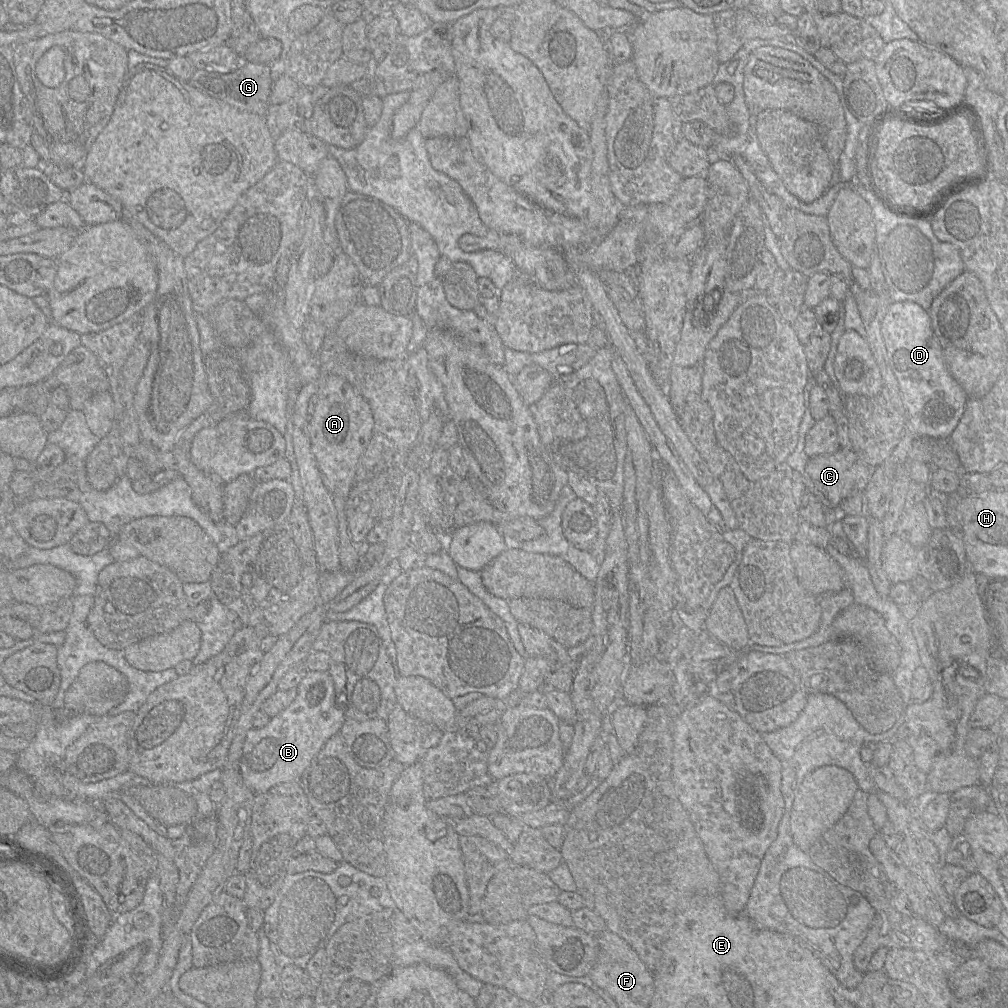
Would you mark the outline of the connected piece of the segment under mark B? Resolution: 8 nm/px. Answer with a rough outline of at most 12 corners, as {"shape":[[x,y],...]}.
{"shape":[[308,670],[284,711],[246,735],[255,794],[299,781],[345,714],[328,671]]}

